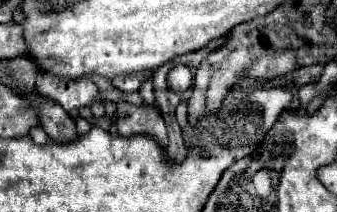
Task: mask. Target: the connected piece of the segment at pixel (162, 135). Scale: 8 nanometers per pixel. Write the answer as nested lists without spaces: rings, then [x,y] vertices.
[[[117,101],[117,121],[119,135],[151,135],[163,147],[167,145],[167,129],[163,115],[155,105],[133,105],[127,101]]]

